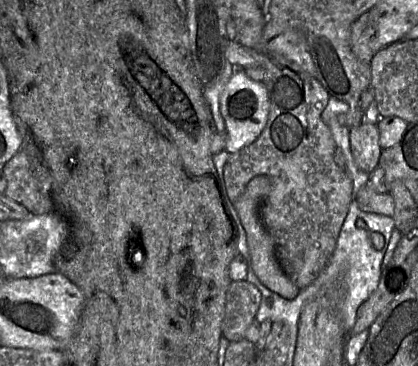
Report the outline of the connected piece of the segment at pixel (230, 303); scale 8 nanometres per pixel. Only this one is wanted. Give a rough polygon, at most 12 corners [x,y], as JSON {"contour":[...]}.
{"contour":[[249,281],[231,282],[222,336],[245,339],[261,295]]}

